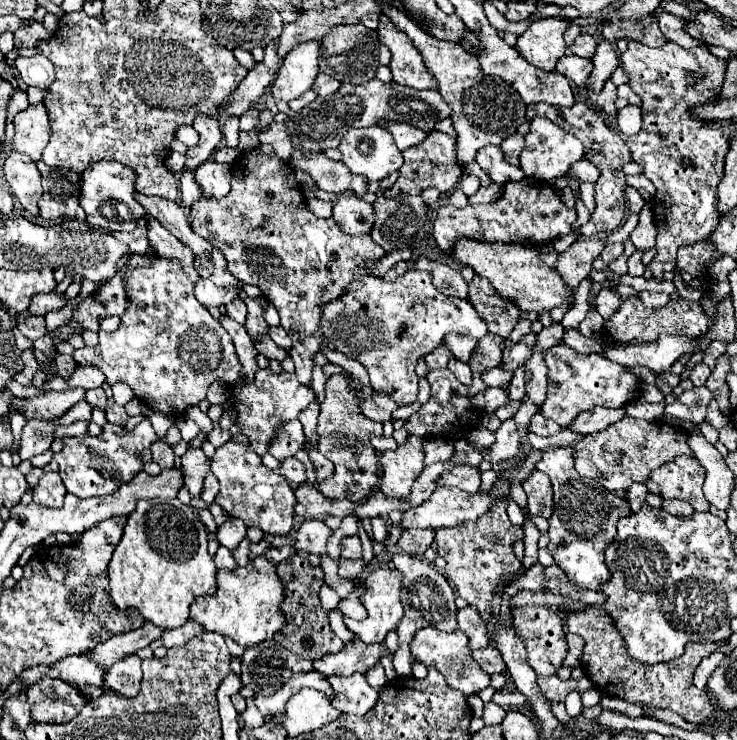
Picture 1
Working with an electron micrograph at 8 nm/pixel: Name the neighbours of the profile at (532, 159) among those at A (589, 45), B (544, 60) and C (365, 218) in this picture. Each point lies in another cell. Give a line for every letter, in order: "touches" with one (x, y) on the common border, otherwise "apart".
A: apart
B: apart
C: apart

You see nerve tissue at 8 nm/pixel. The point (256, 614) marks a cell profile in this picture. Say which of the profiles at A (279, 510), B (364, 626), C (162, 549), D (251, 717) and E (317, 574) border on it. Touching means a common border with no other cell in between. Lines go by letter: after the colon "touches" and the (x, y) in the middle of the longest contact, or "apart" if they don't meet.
A: apart
B: apart
C: touches (204, 594)
D: apart
E: touches (282, 602)

